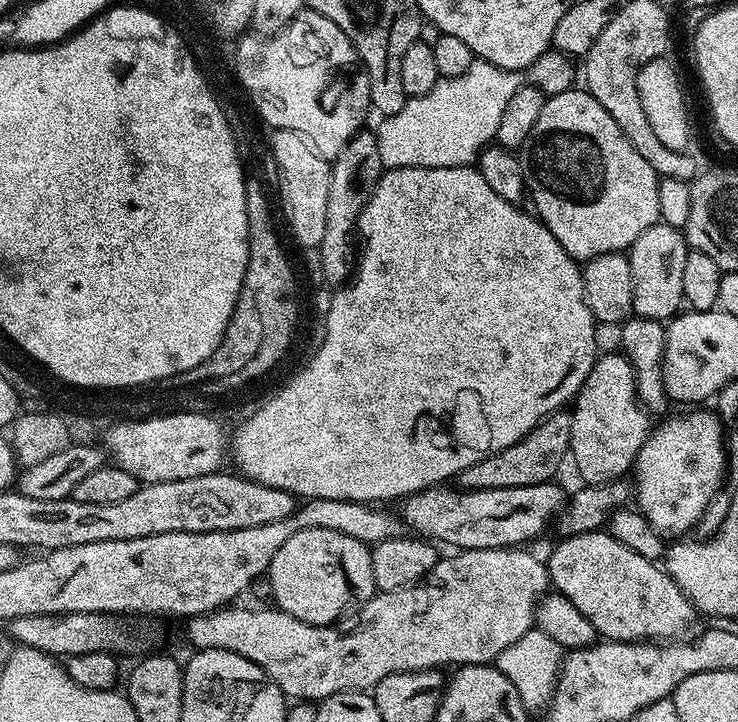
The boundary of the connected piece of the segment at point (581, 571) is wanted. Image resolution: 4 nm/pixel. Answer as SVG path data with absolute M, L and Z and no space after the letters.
M597 530L595 532L583 532L577 536L566 536L559 541L561 544L553 550L549 556L546 556L548 565L548 578L551 587L555 591L560 592L566 598L570 598L570 602L574 602L574 606L578 606L578 610L582 610L582 614L586 614L586 618L590 618L590 622L596 627L597 633L605 640L642 640L645 642L672 642L680 636L692 624L692 619L698 616L696 608L688 599L681 588L676 585L674 578L670 578L667 572L659 563L642 558L642 554L638 554L634 550L630 550L630 546L622 546L622 542L618 542L606 530Z

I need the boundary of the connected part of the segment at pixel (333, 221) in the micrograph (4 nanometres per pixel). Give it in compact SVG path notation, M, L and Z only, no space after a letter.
M361 130L331 161L330 199L326 201L326 234L319 245L320 266L324 279L332 286L340 286L353 275L352 235L358 232L358 221L366 202L376 194L376 187L386 169L382 154L378 154L375 131Z

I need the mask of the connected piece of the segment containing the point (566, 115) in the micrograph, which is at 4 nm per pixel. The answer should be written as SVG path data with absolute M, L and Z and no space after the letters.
M586 90L576 91L560 92L557 96L549 96L545 99L542 114L538 114L538 122L534 122L534 130L530 130L530 134L519 149L518 155L522 166L522 174L524 175L524 187L530 200L532 196L533 202L536 203L536 208L534 207L535 215L547 226L550 234L554 234L554 238L558 238L558 242L562 246L562 250L566 250L566 254L570 254L572 259L577 262L583 262L593 260L598 254L624 252L631 249L633 242L650 225L660 220L660 211L658 210L660 180L656 171L650 166L650 162L646 162L646 158L642 158L642 154L638 154L638 150L634 150L634 146L626 138L626 134L622 134L622 130L618 130L618 122L614 122L614 118L610 118L610 114L606 114L606 110L602 110L602 106L589 92Z

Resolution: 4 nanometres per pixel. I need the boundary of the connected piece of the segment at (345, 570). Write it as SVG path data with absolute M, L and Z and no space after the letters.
M303 528L282 545L282 550L274 554L274 562L268 567L266 580L272 583L275 607L307 624L335 625L335 620L347 610L348 604L360 606L376 595L378 589L371 554L369 545L358 542L358 538L350 538L350 534L338 534L338 530L325 528Z

